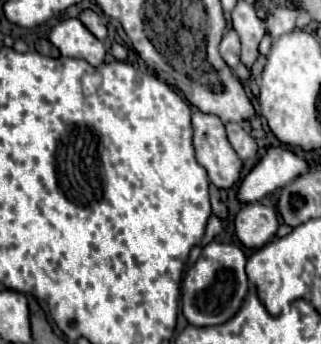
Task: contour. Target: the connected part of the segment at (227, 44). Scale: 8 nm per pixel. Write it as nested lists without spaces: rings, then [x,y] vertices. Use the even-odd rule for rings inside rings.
[[[228,30],[220,42],[220,54],[224,58],[224,62],[236,70],[240,64],[240,38],[234,30]]]

